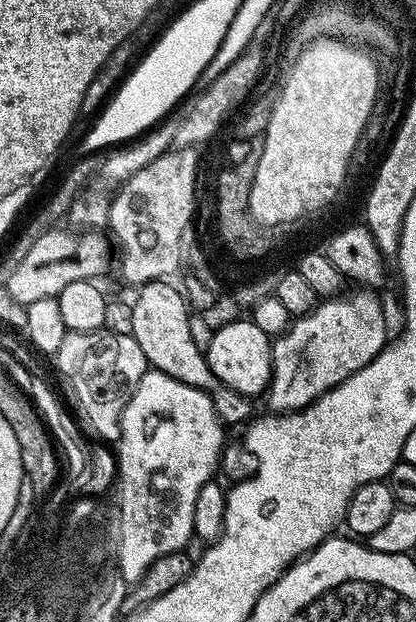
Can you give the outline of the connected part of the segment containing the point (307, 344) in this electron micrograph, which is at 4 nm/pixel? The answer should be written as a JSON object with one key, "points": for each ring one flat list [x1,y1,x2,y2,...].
{"points":[[355,289,352,295,340,294,322,300,308,315,300,315,288,326,282,335,274,336,271,345,271,383,265,392,265,400,272,412,286,413,302,411,314,399,320,399,327,391,332,391,341,381,345,381,357,369,365,369,373,357,377,357,388,342,387,319,379,304,378,294,367,289]]}

